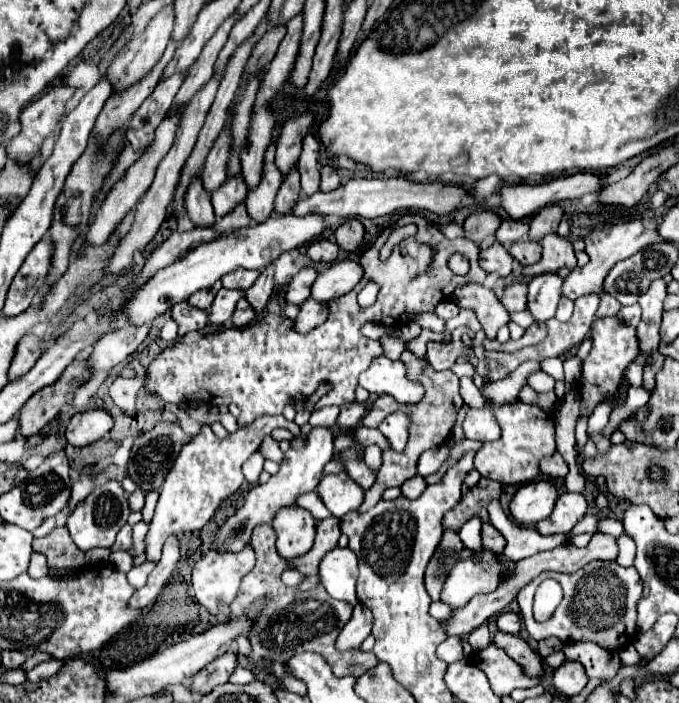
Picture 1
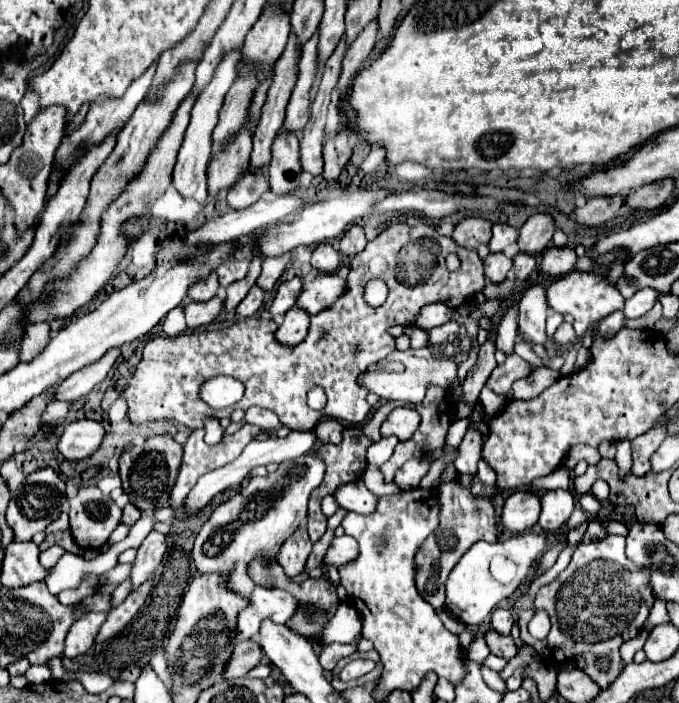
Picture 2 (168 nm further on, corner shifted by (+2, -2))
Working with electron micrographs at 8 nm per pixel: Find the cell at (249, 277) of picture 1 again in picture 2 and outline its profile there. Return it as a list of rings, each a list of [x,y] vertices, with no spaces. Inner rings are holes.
[[[229,258],[229,262],[223,262],[223,266],[217,266],[217,276],[219,276],[219,284],[223,288],[227,288],[229,284],[241,280],[247,276],[247,264],[249,262],[235,262],[235,258]]]

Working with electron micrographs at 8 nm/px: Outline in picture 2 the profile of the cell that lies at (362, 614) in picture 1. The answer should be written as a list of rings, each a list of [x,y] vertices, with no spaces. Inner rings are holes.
[[[355,642],[353,644],[329,644],[321,656],[319,656],[319,662],[325,670],[333,670],[337,660],[345,658],[345,656],[351,656],[355,652]]]

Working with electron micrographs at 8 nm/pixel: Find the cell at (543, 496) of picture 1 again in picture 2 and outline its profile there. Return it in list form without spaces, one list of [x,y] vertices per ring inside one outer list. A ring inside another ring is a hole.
[[[517,490],[513,492],[501,510],[501,524],[505,530],[519,534],[525,530],[531,530],[537,524],[541,510],[541,500],[531,490]]]

